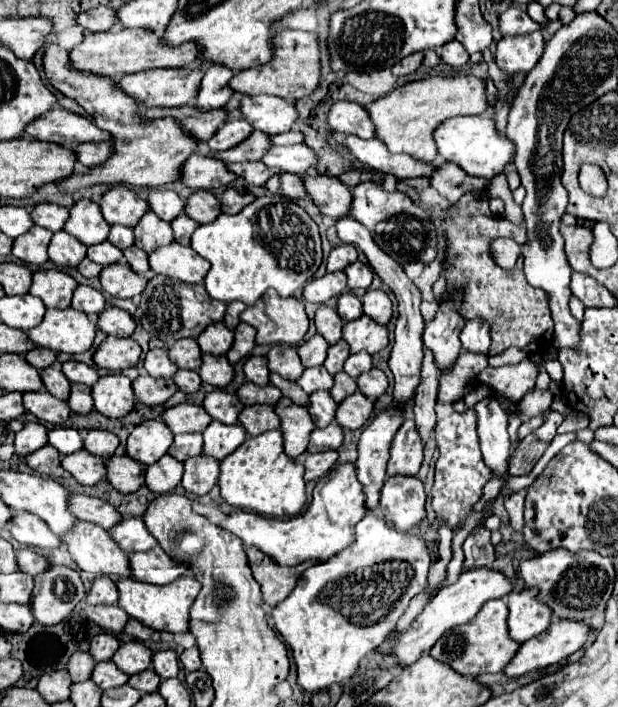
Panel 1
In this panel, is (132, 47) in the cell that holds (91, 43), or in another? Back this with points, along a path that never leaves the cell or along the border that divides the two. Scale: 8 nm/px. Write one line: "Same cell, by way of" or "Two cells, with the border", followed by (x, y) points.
Same cell, by way of (111, 49)

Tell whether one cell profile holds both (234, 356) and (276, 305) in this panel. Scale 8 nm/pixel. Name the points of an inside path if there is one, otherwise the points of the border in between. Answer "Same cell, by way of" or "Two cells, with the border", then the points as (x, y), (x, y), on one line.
Two cells, with the border (241, 321), (245, 322), (246, 324), (250, 324), (250, 326), (253, 326), (256, 329), (257, 334), (255, 337), (255, 341), (257, 345)

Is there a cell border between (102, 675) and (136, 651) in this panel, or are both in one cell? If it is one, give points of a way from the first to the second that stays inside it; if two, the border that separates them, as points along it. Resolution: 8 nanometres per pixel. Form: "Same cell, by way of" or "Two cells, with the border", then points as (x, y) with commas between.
Two cells, with the border (112, 661), (122, 672), (130, 676)

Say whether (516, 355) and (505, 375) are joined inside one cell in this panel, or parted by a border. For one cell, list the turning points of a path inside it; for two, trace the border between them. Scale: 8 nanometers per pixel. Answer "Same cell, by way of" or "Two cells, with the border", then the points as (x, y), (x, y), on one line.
Two cells, with the border (489, 365), (493, 367), (500, 367), (503, 365), (516, 365), (520, 362), (523, 362), (526, 358), (529, 358)

